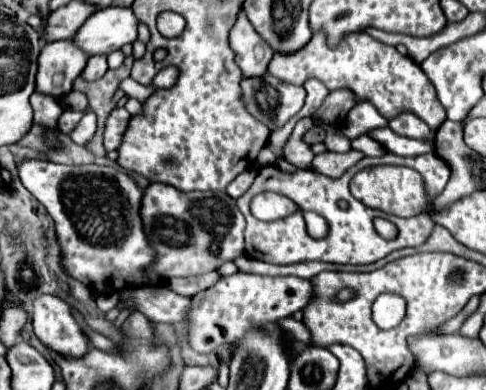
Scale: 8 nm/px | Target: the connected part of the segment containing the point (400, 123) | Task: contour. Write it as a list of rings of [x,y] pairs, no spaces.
[[[404,112],[398,118],[390,120],[390,128],[396,134],[402,134],[406,138],[416,138],[416,140],[426,140],[426,142],[432,142],[436,136],[436,132],[428,128],[428,124],[424,124],[420,118],[416,118],[410,112]]]

